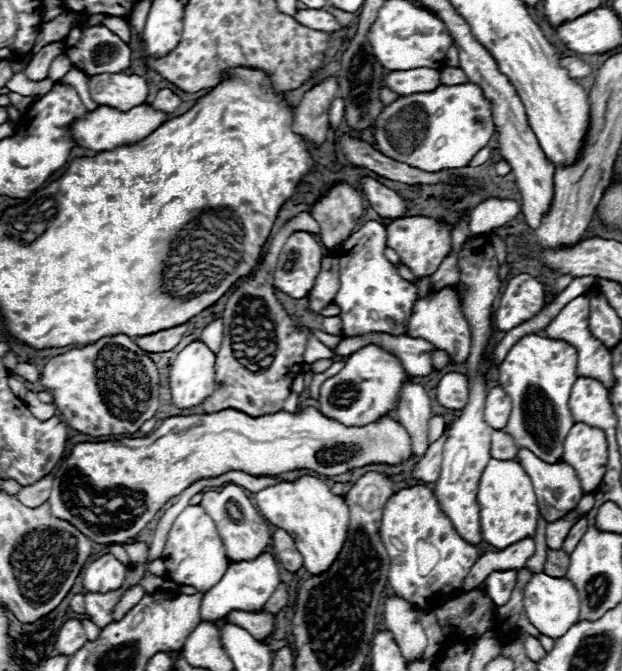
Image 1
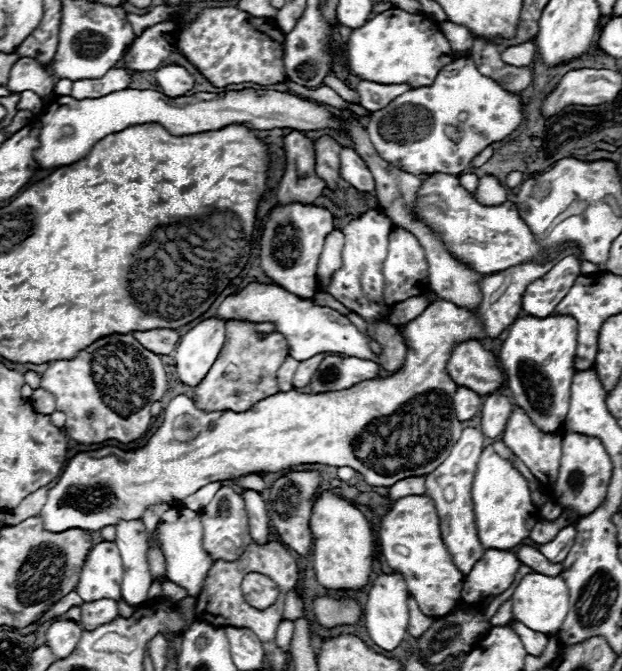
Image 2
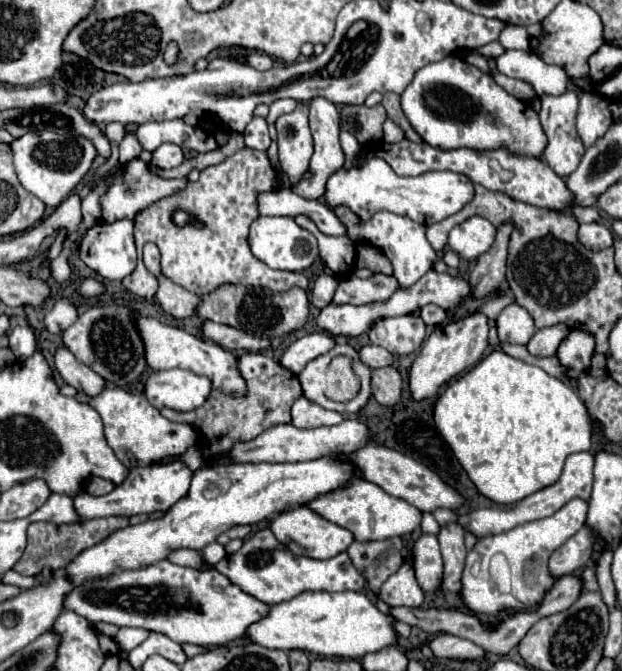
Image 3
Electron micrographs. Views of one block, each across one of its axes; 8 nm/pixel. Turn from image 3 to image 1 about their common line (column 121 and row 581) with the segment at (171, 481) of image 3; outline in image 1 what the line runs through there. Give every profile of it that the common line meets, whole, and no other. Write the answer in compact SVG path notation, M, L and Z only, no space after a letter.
M502 570L502 572L492 572L486 580L484 580L484 588L488 592L488 596L494 600L496 606L502 606L508 602L512 590L516 584L516 570Z

